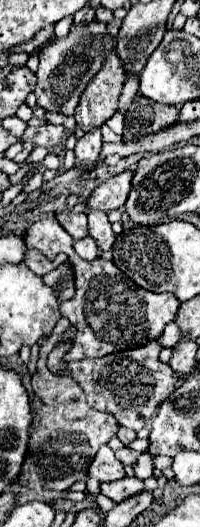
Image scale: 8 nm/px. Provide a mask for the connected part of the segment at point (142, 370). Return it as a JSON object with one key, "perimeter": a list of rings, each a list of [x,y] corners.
{"perimeter":[[[160,338],[130,350],[112,352],[108,356],[96,358],[96,360],[78,360],[70,364],[62,365],[64,354],[70,350],[71,342],[60,343],[55,346],[48,356],[48,369],[53,374],[62,374],[66,369],[71,369],[74,380],[84,388],[88,404],[100,412],[108,412],[116,416],[118,424],[130,430],[142,430],[148,420],[156,414],[156,408],[168,400],[168,396],[174,392],[176,384],[182,380],[182,376],[176,376],[168,364],[160,360],[162,344]]]}

